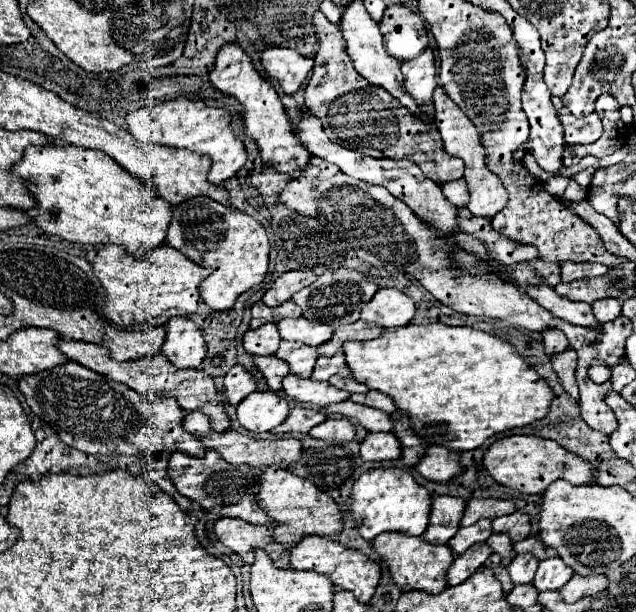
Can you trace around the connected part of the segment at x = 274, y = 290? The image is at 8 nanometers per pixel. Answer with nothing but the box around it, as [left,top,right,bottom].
[263,271,317,307]

